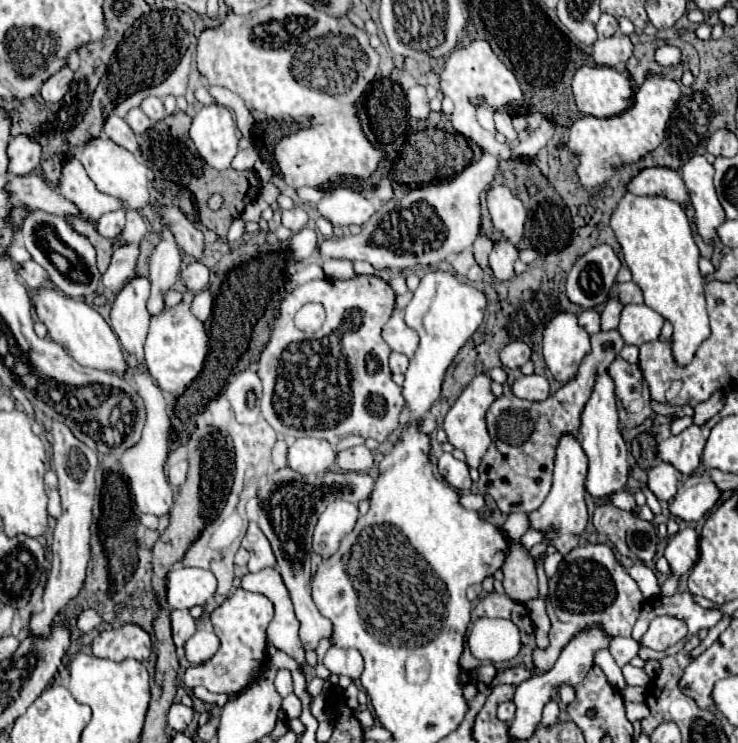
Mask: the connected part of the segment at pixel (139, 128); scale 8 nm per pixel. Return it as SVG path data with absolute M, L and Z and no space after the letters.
M140 107L130 109L128 115L126 115L126 121L128 121L128 125L132 127L132 131L134 131L136 135L142 135L142 133L150 127L150 119L146 117L146 113L144 113Z

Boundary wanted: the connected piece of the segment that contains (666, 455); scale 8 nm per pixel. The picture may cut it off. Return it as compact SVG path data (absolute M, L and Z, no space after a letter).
M690 425L680 435L670 435L662 443L658 443L658 457L674 465L680 473L690 475L700 465L704 445L706 445L706 435L702 427Z

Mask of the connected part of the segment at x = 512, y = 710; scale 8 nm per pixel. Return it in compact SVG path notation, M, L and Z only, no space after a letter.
M506 701L506 703L500 703L498 705L498 719L500 721L512 721L516 715L516 705L514 701Z

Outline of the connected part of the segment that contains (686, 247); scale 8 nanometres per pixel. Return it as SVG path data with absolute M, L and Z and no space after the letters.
M624 193L610 217L610 229L622 247L634 281L644 291L644 303L674 325L672 351L676 363L688 365L700 343L710 335L710 323L704 301L704 277L698 269L700 253L682 205L660 195Z

